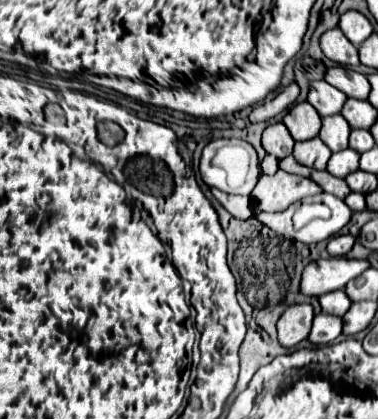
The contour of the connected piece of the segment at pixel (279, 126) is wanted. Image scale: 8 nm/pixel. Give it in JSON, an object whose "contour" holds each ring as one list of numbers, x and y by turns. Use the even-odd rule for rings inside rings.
{"contour":[[272,123,262,133,262,147,266,149,266,153,270,153,278,159,284,159,284,157,292,155,294,139,284,123]]}

